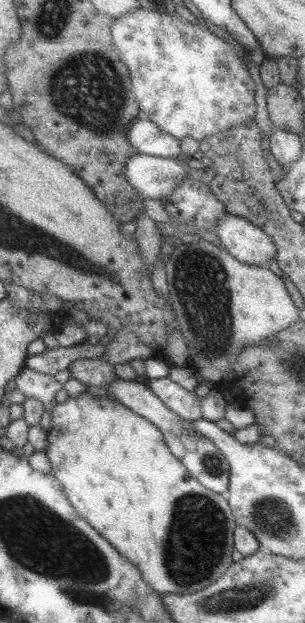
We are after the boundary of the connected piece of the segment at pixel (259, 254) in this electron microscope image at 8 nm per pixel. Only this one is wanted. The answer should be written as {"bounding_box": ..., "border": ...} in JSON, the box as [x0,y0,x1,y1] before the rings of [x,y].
{"bounding_box":[215,213,276,266],"border":[[[230,213],[223,214],[221,218],[217,218],[215,234],[219,238],[218,243],[224,247],[226,252],[241,263],[267,266],[269,265],[269,259],[275,257],[276,247],[273,245],[271,237],[260,227],[247,221],[247,219],[237,217]]]}

